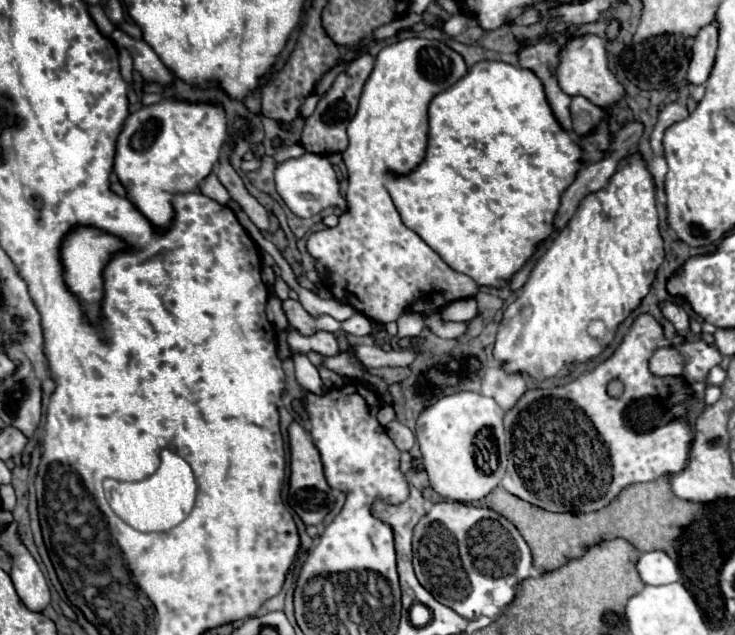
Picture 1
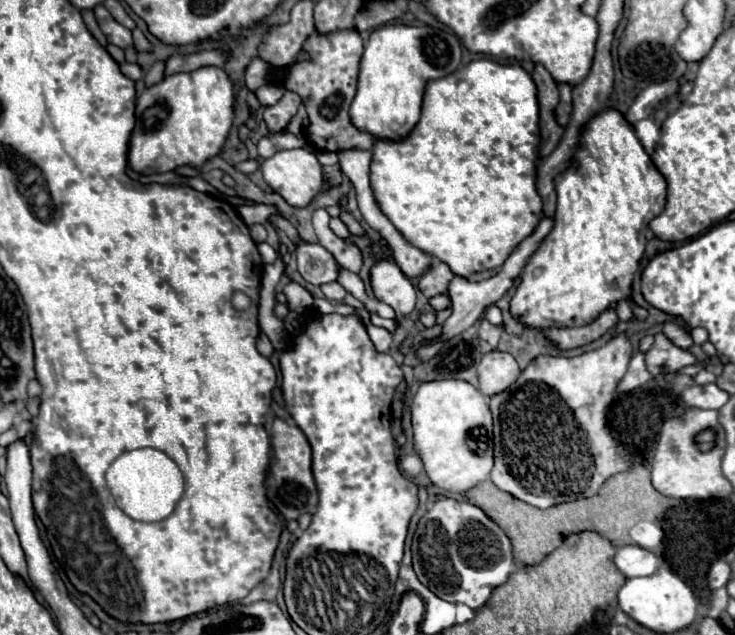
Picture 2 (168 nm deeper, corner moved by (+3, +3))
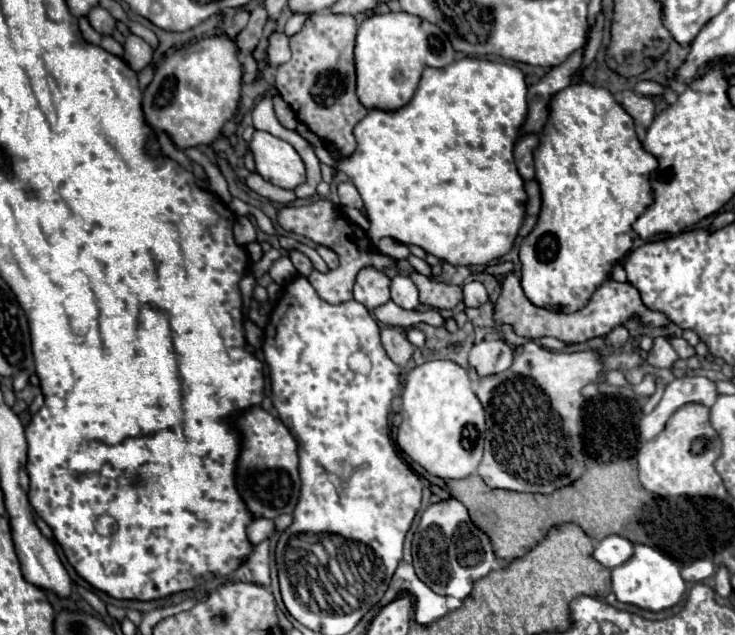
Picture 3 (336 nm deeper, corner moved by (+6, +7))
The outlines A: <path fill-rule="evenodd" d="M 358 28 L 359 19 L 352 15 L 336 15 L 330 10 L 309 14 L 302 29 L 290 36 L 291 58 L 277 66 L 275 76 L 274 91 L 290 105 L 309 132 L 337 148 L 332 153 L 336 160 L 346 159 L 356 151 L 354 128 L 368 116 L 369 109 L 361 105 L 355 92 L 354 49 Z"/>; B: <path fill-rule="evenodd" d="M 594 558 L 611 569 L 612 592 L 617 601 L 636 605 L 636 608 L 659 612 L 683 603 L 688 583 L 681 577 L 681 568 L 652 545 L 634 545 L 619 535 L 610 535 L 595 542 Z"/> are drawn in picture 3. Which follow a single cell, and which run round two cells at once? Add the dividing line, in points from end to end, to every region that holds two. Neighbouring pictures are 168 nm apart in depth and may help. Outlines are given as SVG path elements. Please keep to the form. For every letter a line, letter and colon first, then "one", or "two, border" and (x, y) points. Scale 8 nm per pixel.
A: one
B: two, border (635, 545), (633, 554), (622, 564), (611, 569)

